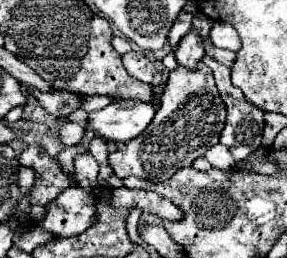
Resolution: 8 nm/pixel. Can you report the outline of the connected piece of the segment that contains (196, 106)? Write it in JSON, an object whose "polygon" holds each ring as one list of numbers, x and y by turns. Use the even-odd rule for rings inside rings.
{"polygon":[[200,64,198,70,186,70,178,66,170,72,168,84,160,98,156,116,148,128,136,136,136,140,126,142,124,150,110,154,110,166,118,178,136,176,148,182,166,182,180,168,192,166,192,162,212,144,220,140,226,122,226,106,216,90,214,78,210,78,210,68]]}

